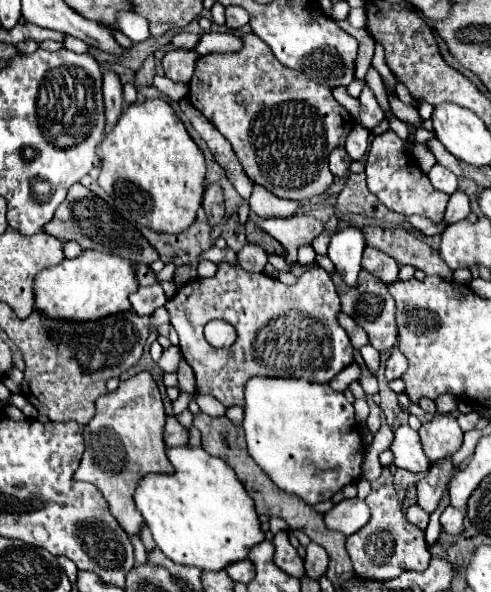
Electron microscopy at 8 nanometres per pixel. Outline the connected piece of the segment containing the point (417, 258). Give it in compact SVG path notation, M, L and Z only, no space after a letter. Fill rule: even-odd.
M366 228L366 242L374 248L380 248L398 264L412 264L418 270L424 270L428 276L440 276L442 280L452 280L452 270L442 262L438 250L428 248L422 240L406 230L382 230Z

